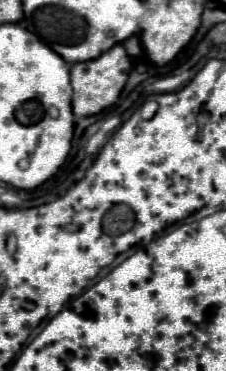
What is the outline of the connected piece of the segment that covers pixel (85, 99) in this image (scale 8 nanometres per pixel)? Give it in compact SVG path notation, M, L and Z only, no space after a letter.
M121 44L113 46L111 50L103 52L95 60L71 64L71 86L73 86L73 114L75 116L93 116L101 110L113 106L118 100L131 70L131 58L127 56Z

